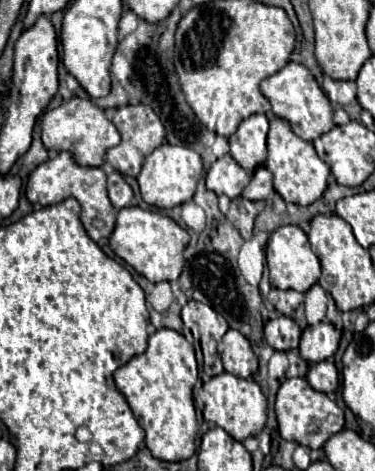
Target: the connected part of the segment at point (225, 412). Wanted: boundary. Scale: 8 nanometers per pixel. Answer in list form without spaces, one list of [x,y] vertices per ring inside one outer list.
[[[221,373],[206,382],[194,394],[194,400],[203,400],[205,403],[205,409],[202,410],[205,421],[225,429],[235,441],[245,441],[247,437],[261,433],[267,423],[267,399],[255,381],[247,381],[231,373]]]

